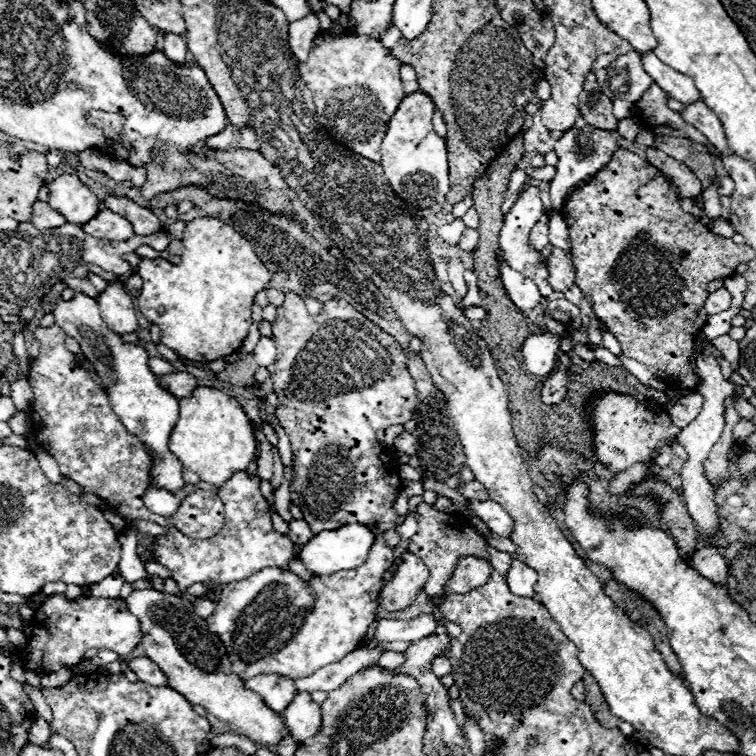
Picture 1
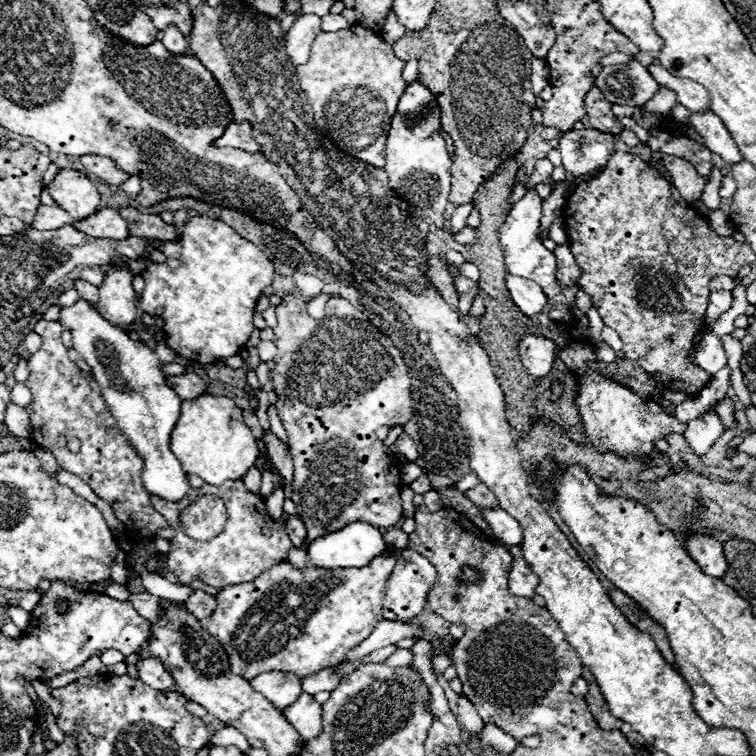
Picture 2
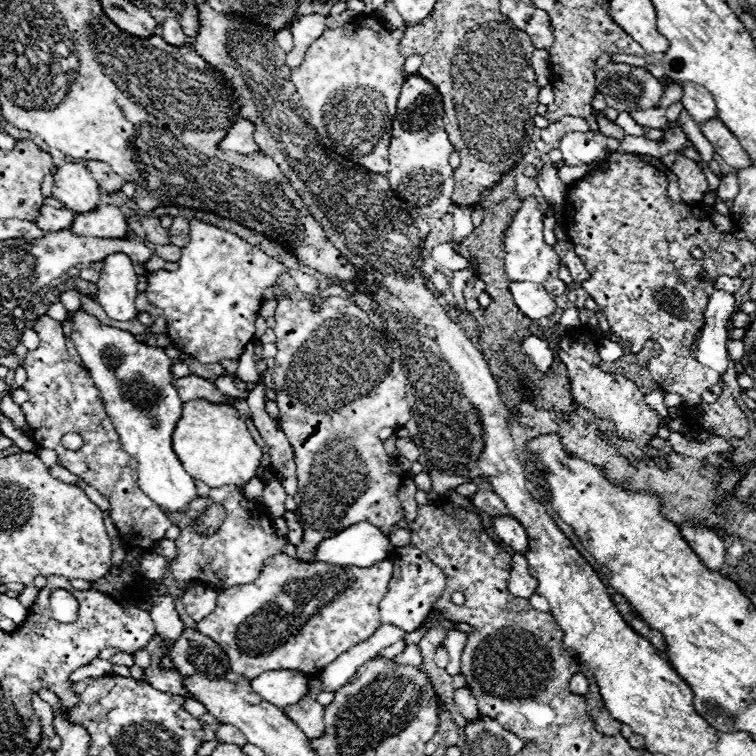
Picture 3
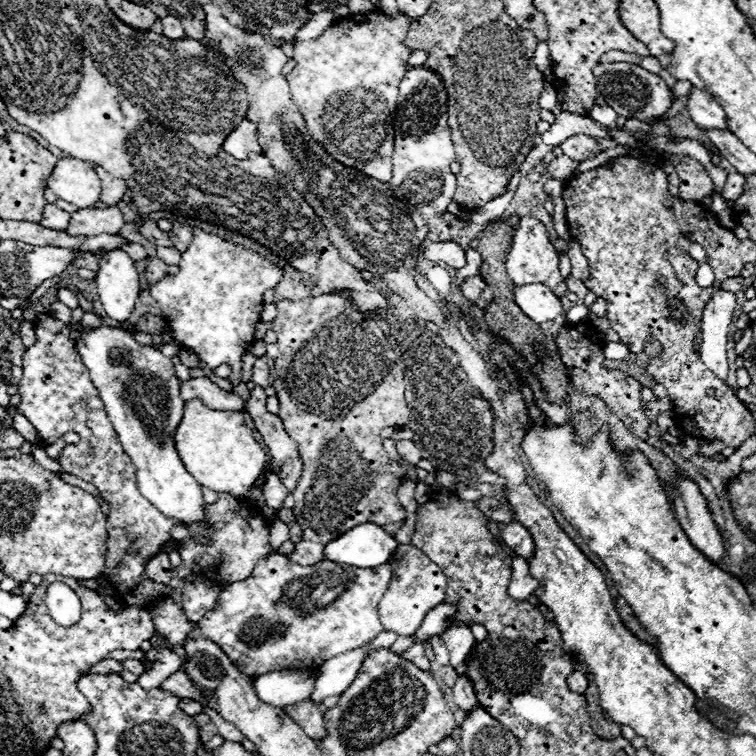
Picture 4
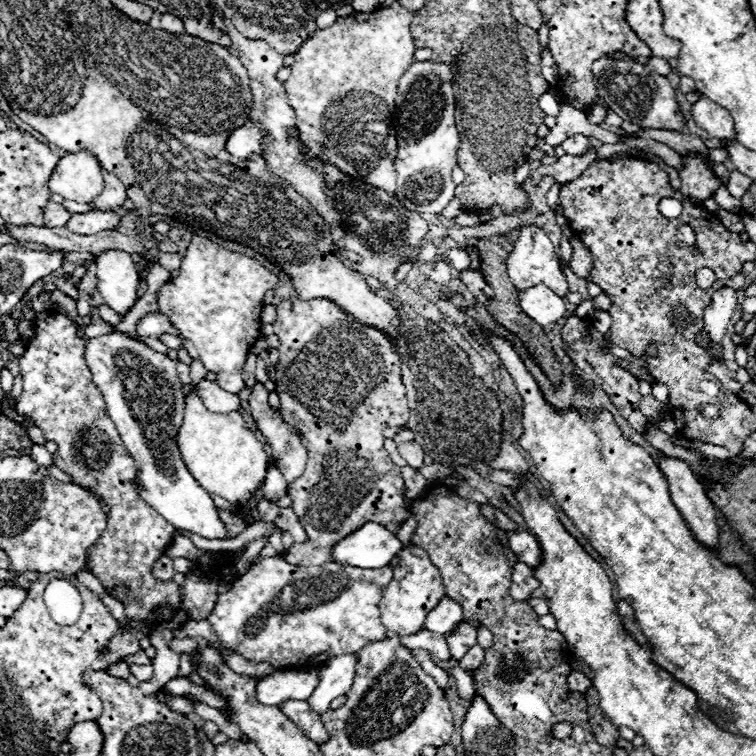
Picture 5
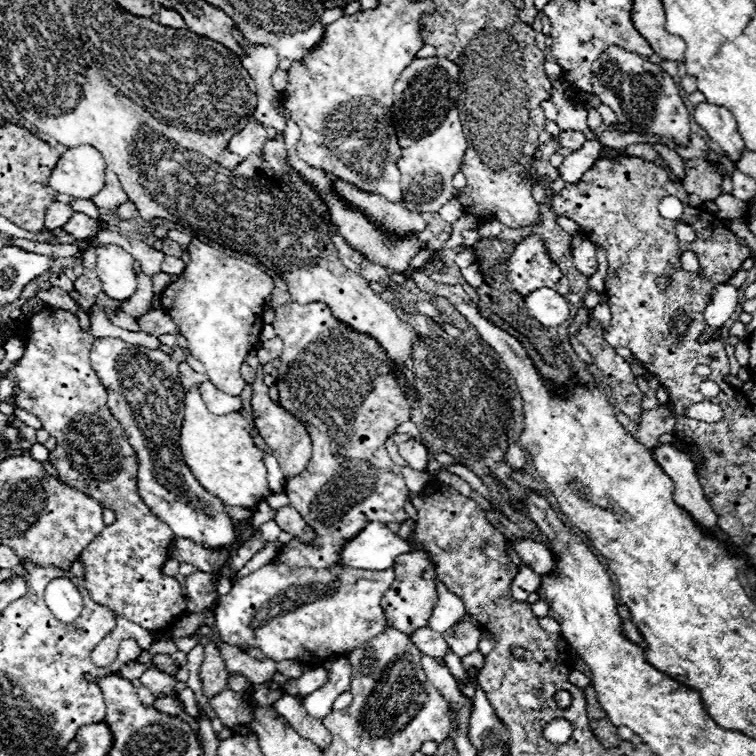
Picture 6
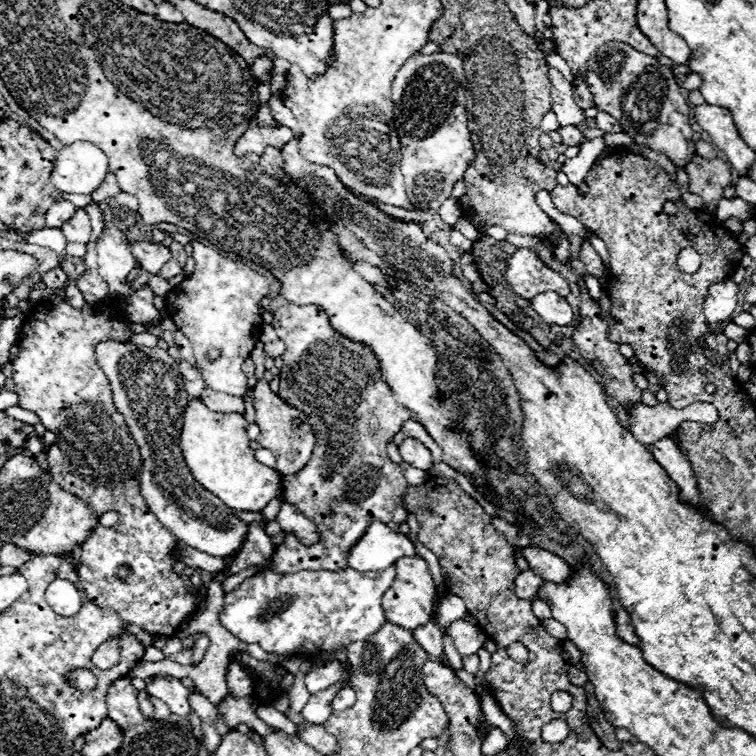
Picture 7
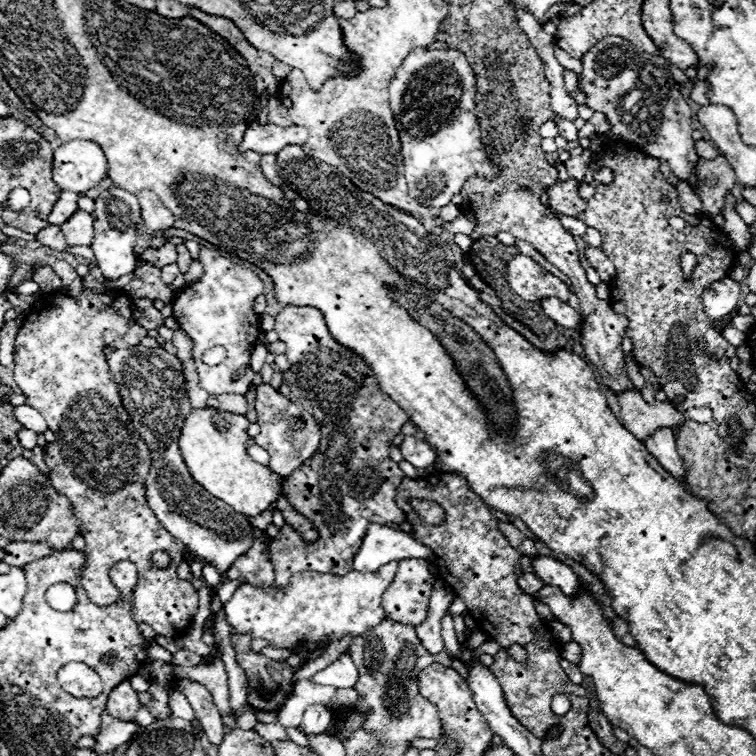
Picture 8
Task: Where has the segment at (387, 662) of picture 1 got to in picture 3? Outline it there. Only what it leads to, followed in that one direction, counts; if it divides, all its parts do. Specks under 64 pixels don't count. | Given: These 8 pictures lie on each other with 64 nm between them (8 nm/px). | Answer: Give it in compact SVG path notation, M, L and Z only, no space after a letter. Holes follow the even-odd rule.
M410 644L406 646L396 658L392 658L394 662L400 662L400 664L406 664L406 666L418 666L422 664L422 652L420 652L420 646L416 644Z

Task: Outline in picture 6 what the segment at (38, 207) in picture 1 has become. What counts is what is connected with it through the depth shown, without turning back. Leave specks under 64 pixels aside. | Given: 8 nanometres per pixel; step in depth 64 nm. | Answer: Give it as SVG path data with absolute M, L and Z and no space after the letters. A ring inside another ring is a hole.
M52 202L52 206L48 206L46 216L44 216L44 228L52 230L52 228L62 228L72 216L72 210L68 204L62 202Z

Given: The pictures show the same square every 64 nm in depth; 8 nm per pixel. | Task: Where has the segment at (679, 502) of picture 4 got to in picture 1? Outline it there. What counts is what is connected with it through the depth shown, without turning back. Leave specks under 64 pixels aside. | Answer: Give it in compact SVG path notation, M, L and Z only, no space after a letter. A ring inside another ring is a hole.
M700 544L698 550L692 554L692 560L700 576L708 578L710 582L714 580L718 586L728 588L728 564L716 546Z

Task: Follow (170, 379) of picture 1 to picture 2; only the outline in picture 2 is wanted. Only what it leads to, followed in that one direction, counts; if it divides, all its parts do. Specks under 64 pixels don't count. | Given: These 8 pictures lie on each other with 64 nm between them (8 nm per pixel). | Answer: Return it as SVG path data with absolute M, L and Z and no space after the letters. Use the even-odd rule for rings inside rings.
M194 372L180 374L180 376L168 376L166 384L178 394L180 400L194 400L196 396L206 392L206 384Z

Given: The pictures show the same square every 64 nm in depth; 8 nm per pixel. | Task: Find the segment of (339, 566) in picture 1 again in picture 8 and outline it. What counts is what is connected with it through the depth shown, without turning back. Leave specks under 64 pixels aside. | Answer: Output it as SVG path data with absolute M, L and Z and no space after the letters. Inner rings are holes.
M384 524L368 526L362 538L360 550L352 560L352 568L358 572L376 572L392 560L404 558L434 558L432 550L414 540L410 534L392 530Z

